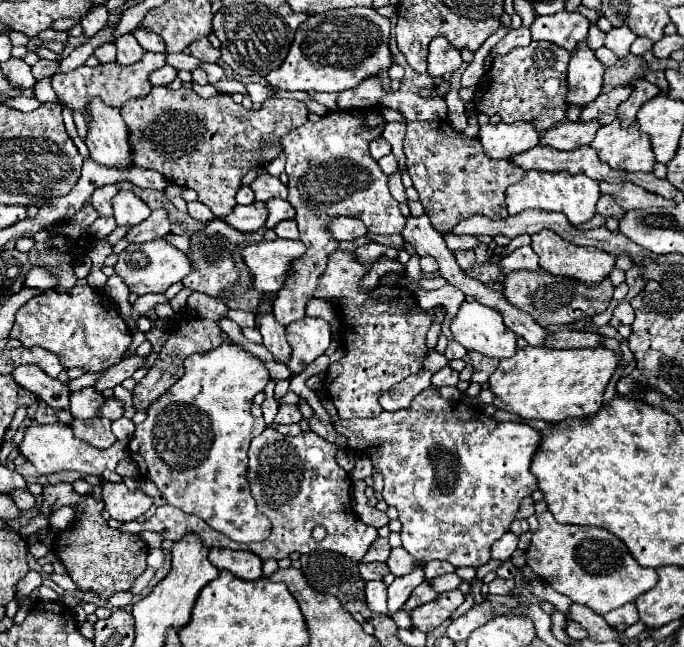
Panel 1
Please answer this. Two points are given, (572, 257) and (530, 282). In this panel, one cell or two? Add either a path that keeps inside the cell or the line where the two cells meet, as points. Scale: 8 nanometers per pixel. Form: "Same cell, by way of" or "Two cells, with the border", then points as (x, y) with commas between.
Two cells, with the border (541, 268), (555, 276), (577, 279), (586, 287), (591, 288), (597, 287), (604, 279), (609, 278)

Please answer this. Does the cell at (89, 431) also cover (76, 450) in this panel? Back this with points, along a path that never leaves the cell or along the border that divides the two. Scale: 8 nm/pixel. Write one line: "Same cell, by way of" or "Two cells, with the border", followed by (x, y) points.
Two cells, with the border (69, 425), (76, 439), (84, 440), (84, 443), (88, 443), (88, 445), (98, 449), (107, 449), (117, 440)

